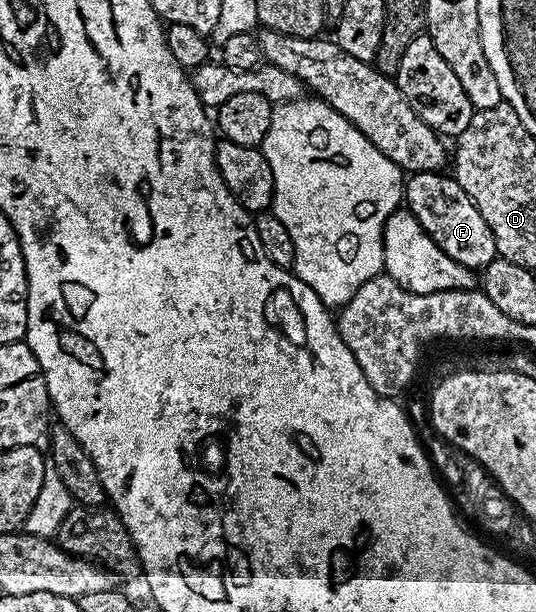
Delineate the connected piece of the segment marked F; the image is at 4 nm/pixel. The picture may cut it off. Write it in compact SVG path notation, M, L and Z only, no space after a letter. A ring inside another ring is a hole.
M440 172L411 173L404 185L407 211L414 214L414 218L422 226L422 230L426 230L426 234L437 247L448 254L454 262L473 270L483 270L491 260L497 259L494 234L490 234L490 226L486 226L486 218L482 218L482 214L478 214L478 206L474 206L470 194L466 194L466 190L462 190L462 186L458 186L458 182L451 175L444 175Z

